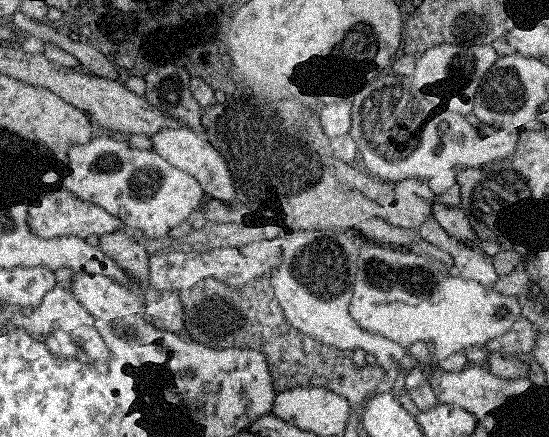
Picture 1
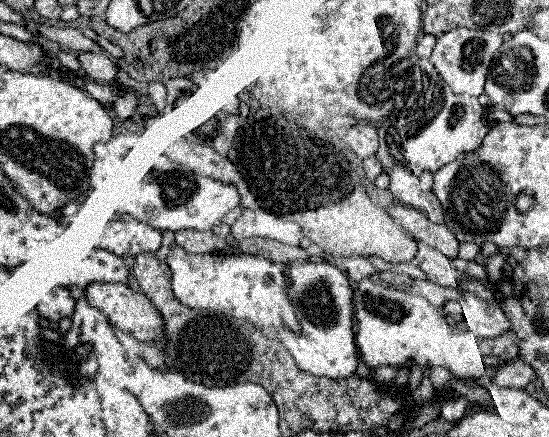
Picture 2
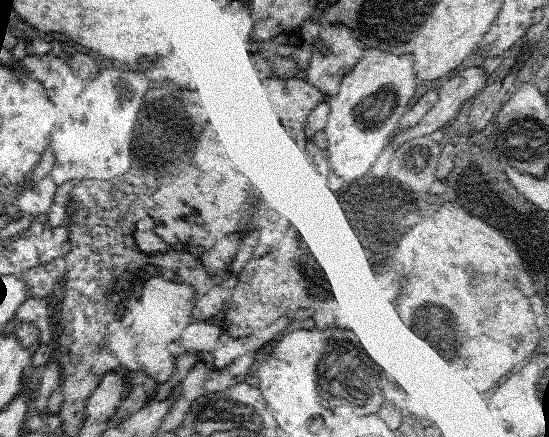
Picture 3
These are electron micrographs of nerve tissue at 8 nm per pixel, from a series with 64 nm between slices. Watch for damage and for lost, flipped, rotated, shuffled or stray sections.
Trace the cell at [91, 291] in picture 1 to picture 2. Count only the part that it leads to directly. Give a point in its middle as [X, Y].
[129, 311]

